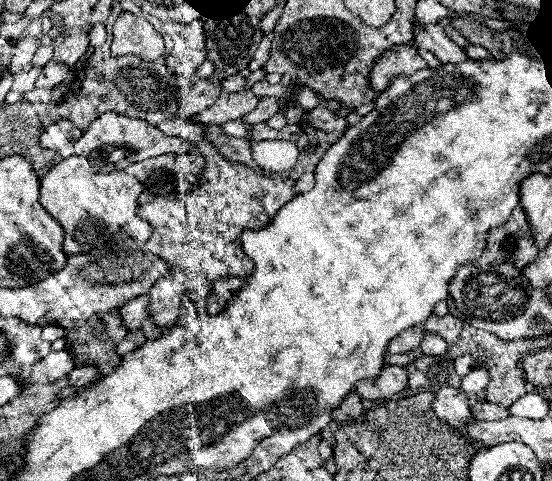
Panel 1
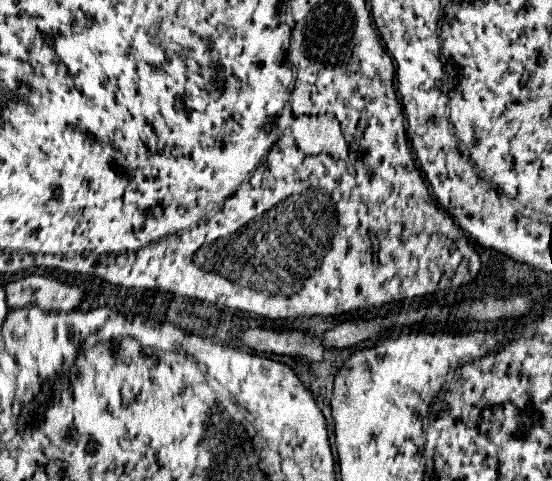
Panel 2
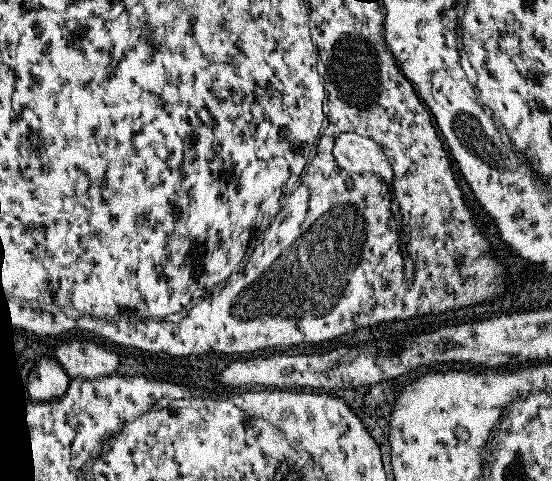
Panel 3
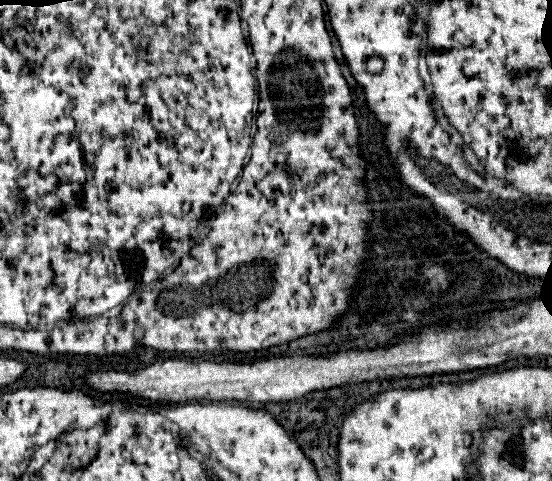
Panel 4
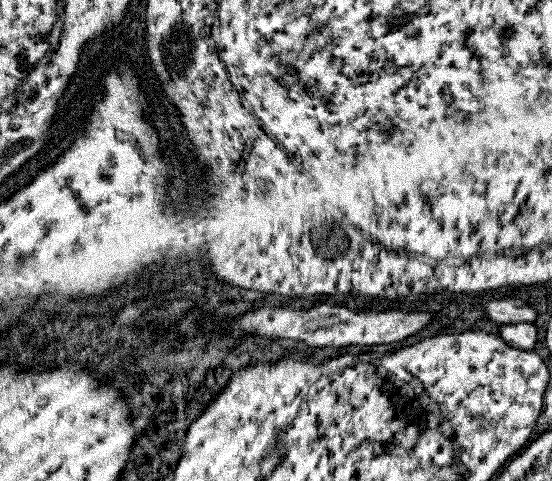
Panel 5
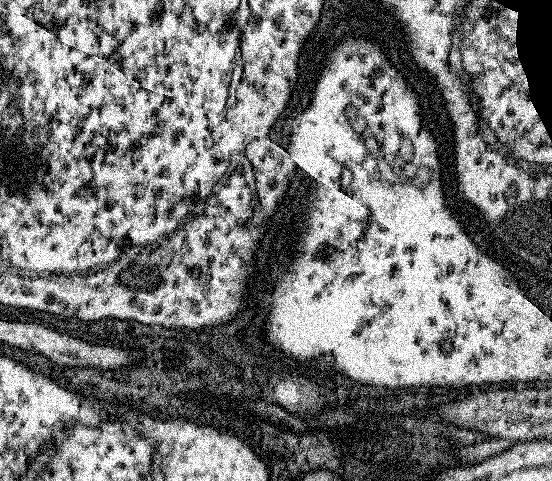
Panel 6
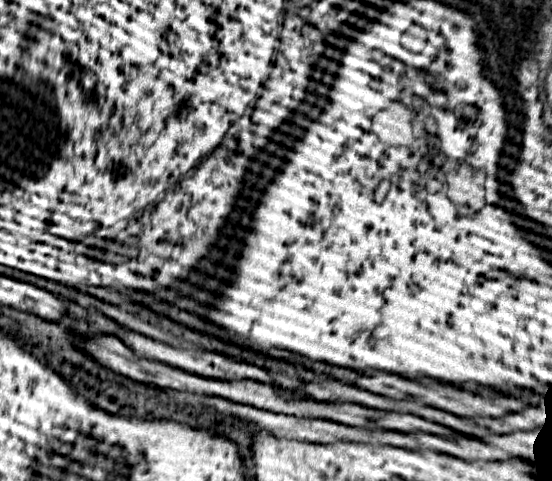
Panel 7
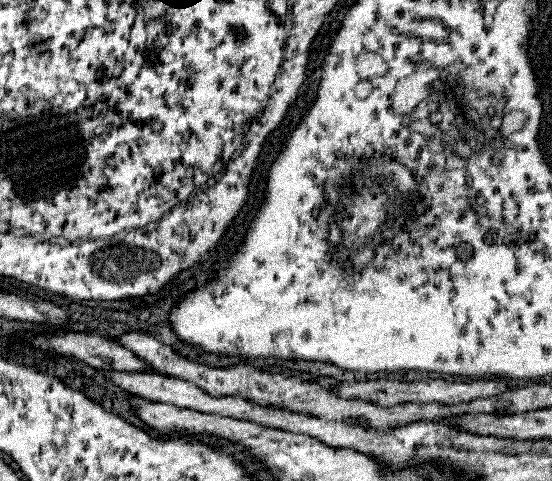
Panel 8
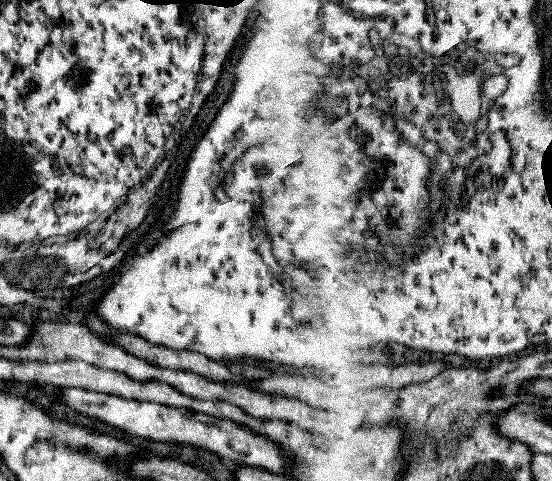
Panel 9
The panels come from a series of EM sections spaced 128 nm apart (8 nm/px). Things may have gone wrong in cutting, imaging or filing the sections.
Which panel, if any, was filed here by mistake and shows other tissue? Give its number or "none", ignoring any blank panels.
1

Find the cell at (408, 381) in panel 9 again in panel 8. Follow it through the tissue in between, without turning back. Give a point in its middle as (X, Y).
(387, 393)

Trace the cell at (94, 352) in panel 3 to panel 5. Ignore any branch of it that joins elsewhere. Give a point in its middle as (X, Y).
(504, 311)

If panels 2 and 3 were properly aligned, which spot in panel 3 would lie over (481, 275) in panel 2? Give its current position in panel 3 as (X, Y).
(524, 297)

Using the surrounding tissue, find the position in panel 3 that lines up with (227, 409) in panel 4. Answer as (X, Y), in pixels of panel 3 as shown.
(297, 402)

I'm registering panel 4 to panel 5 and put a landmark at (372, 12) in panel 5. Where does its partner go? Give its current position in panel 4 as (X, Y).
(124, 58)

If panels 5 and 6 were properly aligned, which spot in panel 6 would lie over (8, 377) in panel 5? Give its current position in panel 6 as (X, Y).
(438, 435)

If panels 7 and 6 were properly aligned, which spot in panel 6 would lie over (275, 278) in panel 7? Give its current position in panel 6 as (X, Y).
(273, 302)

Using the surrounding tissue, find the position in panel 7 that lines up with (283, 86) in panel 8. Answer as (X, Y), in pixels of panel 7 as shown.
(265, 86)

